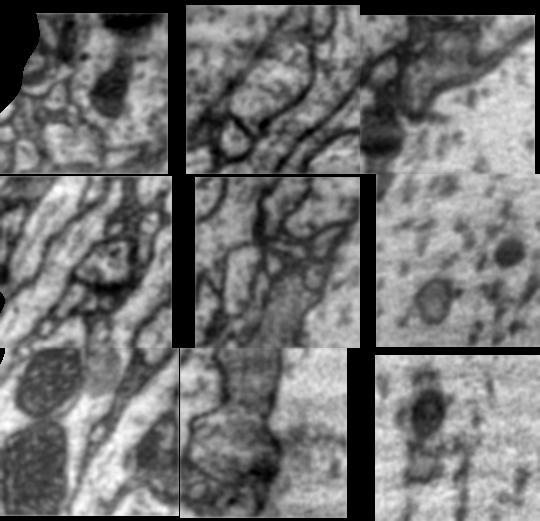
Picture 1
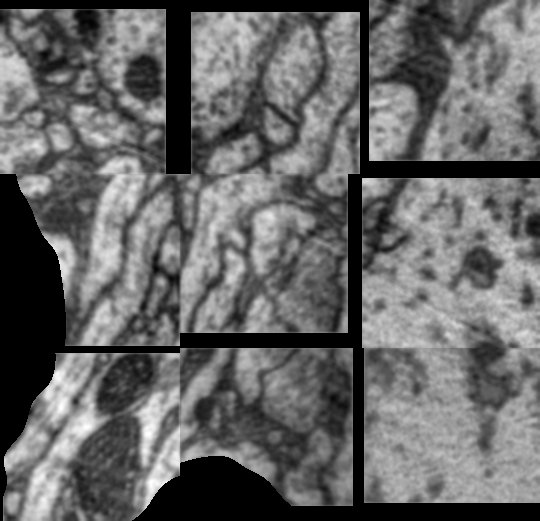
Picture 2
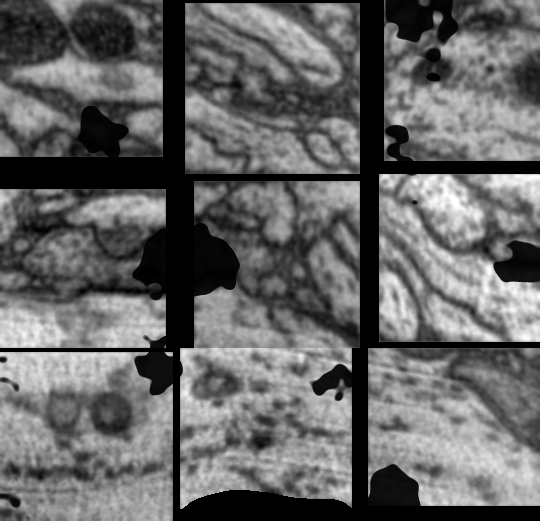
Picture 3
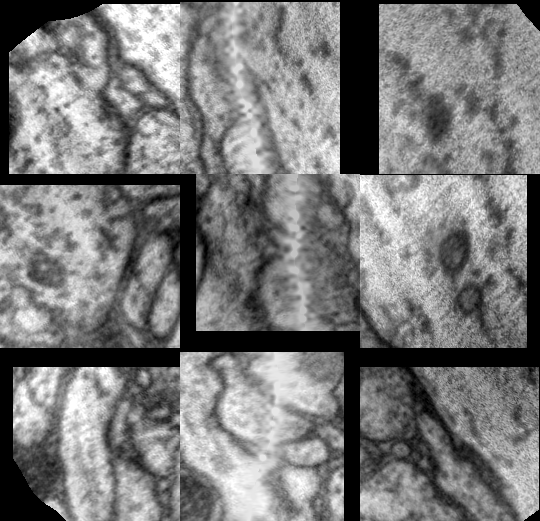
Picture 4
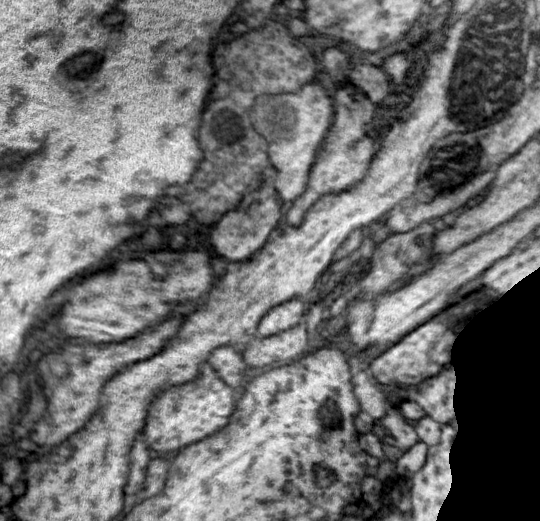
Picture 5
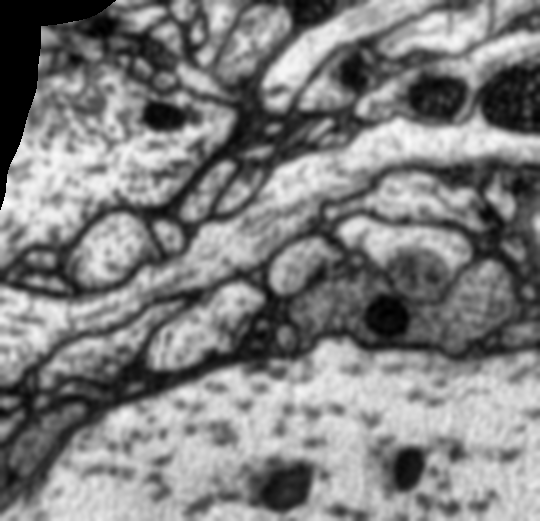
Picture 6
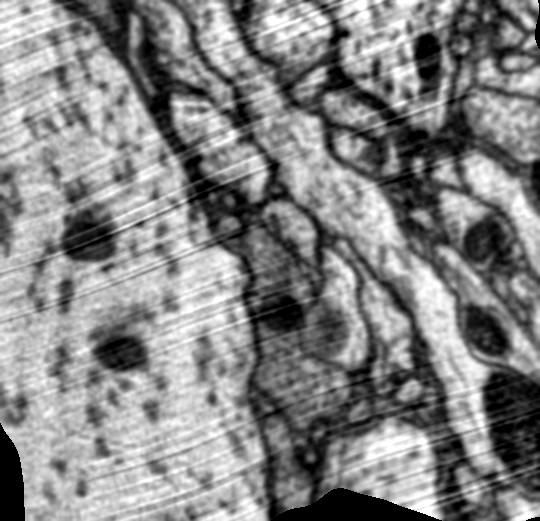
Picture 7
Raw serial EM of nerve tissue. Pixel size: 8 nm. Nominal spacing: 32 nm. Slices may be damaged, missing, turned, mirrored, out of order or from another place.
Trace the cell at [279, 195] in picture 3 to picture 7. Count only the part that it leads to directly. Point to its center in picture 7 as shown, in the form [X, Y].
[293, 226]

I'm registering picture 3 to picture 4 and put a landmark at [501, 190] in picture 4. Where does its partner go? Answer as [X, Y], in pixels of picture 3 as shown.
[131, 483]

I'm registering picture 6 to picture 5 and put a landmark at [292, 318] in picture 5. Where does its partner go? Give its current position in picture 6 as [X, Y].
[244, 177]

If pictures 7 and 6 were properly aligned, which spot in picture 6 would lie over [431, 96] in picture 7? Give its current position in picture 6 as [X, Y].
[209, 117]

